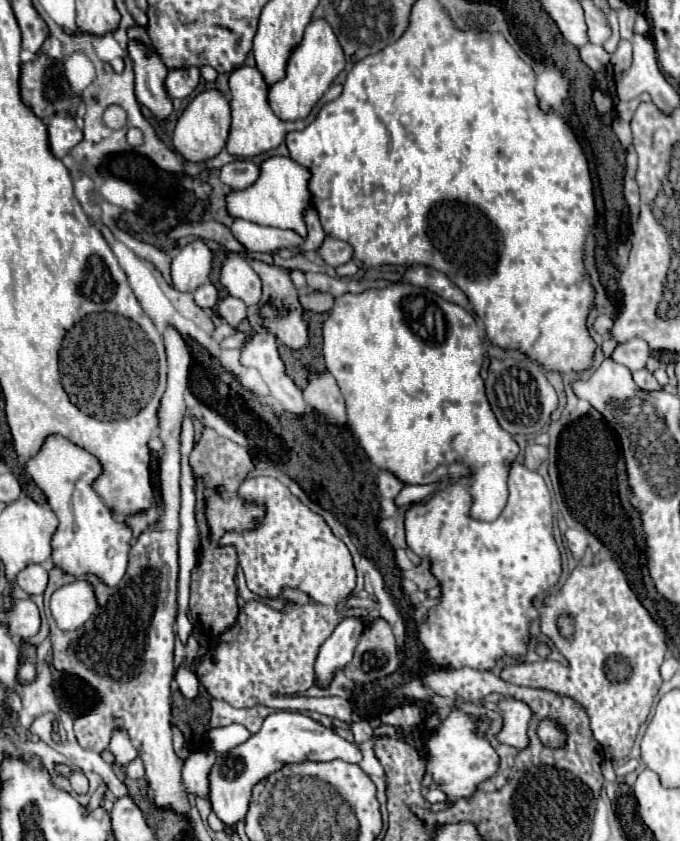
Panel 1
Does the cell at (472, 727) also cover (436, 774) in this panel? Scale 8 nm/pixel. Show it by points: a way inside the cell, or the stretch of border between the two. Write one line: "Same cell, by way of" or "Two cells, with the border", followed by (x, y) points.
Same cell, by way of (469, 726), (465, 731)

